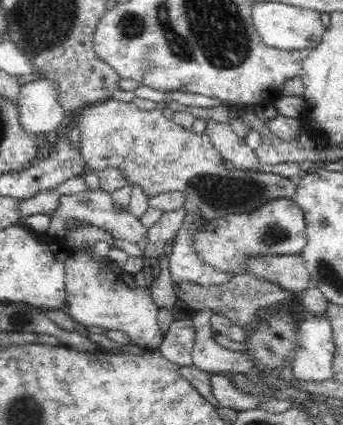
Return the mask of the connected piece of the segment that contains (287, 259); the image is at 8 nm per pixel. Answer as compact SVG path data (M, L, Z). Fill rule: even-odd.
M302 254L247 257L245 265L251 273L280 285L290 295L299 293L312 284Z

